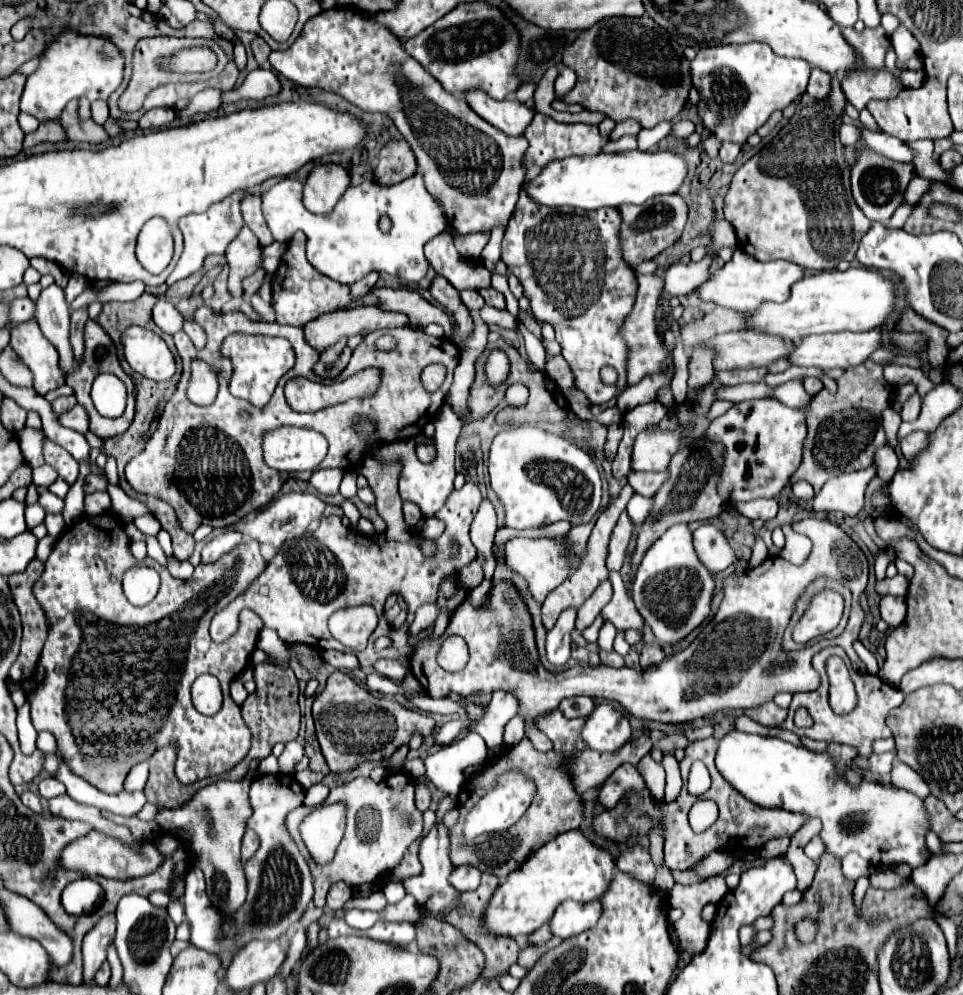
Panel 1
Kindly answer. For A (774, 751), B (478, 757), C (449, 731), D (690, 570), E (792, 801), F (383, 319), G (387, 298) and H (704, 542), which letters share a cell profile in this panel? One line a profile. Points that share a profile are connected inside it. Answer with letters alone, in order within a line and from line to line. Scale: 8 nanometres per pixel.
A E
B
C
D
F
G
H

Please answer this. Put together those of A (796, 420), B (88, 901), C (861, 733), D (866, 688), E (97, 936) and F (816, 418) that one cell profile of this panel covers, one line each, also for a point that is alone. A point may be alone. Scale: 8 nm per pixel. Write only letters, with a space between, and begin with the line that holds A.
A
B
C D
E
F

